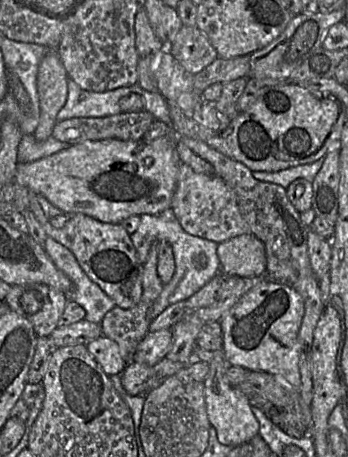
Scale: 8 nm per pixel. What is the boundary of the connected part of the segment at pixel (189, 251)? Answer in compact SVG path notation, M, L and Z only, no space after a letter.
M170 213L140 215L139 225L135 232L130 234L130 237L140 264L146 262L151 244L154 241L166 241L173 249L175 271L170 281L163 285L160 294L150 308L150 321L169 305L187 300L213 277L221 274L220 261L217 256L218 243L187 233Z

